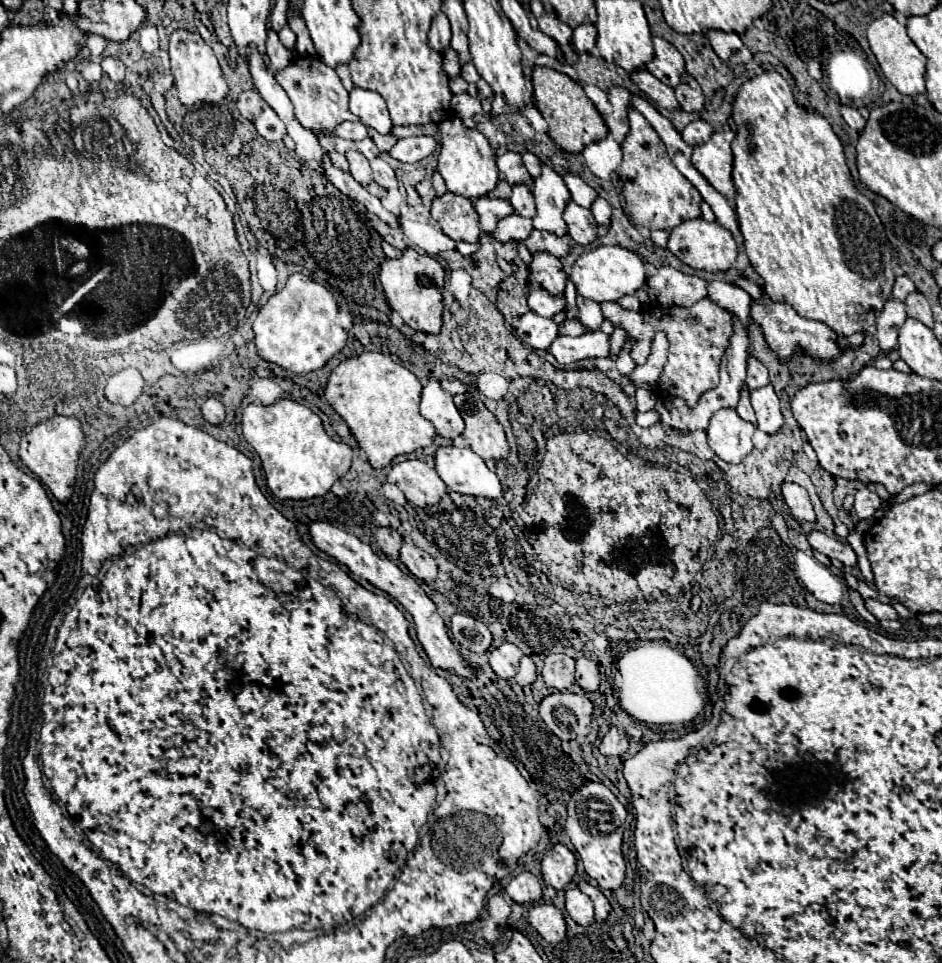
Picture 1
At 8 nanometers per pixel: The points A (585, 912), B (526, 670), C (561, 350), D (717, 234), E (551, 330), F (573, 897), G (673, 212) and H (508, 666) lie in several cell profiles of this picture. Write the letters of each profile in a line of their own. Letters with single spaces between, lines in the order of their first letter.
A F
B
C
D
E
G
H

